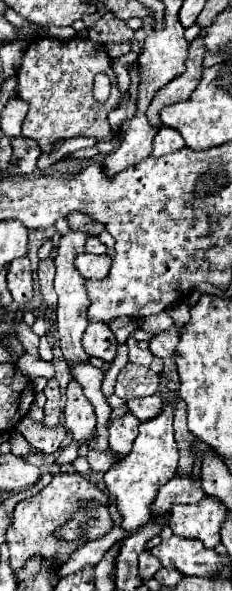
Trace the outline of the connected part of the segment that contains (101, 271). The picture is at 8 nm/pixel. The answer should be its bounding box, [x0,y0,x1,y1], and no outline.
[74,253,112,279]

